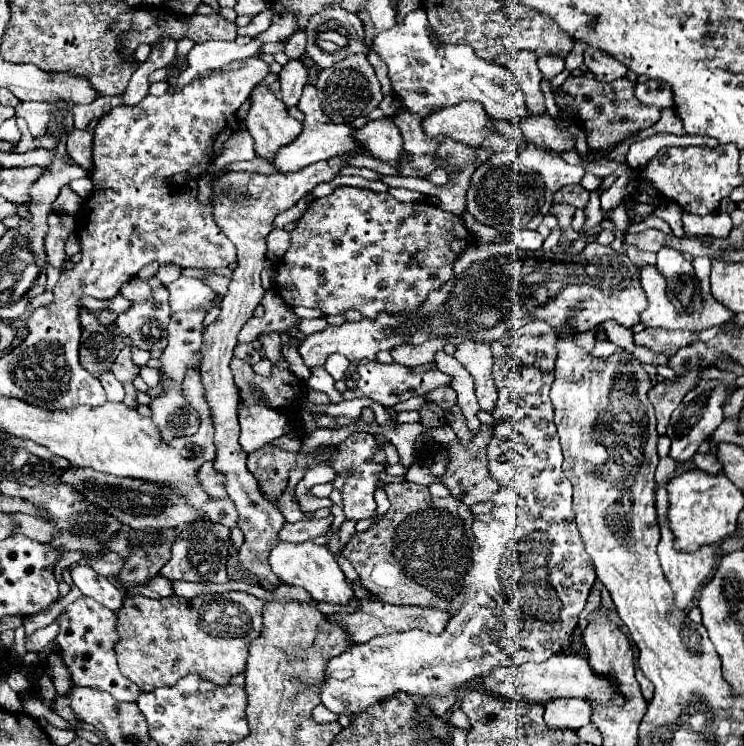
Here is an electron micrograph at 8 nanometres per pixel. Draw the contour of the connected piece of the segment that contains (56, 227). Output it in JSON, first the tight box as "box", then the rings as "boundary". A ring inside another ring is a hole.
{"box":[46,213,76,267],"boundary":[[[50,213],[48,219],[48,231],[46,231],[46,255],[48,263],[54,267],[60,267],[62,261],[66,259],[64,255],[64,243],[68,235],[76,229],[76,219],[66,213]]]}

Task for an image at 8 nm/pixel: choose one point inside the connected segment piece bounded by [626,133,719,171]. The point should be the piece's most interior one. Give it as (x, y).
(641, 152)

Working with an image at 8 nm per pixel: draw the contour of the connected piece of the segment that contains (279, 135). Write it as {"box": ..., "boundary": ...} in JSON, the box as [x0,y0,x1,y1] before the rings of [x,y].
{"box":[244,83,302,161],"boundary":[[[258,83],[250,97],[252,107],[244,117],[244,125],[254,137],[256,153],[272,161],[278,147],[288,145],[300,135],[302,123],[290,119],[282,99],[278,99],[268,87]]]}

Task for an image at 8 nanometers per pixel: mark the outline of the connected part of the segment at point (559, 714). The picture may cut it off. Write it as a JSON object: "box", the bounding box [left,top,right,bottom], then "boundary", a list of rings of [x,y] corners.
{"box":[544,699,590,729],"boundary":[[[552,699],[546,703],[544,719],[546,725],[554,729],[580,729],[590,723],[590,703],[582,699]]]}

